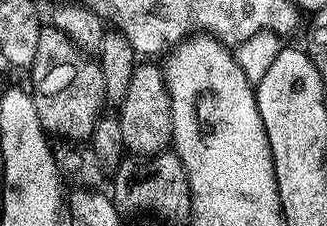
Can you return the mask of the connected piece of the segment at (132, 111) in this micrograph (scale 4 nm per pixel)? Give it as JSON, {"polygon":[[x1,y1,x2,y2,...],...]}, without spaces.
{"polygon":[[135,64,132,79,128,79,128,91,116,113,120,131,124,131,124,143,127,150,134,155,149,155,169,150,174,139,172,103,166,86,166,74,161,64,146,64,150,65]]}

